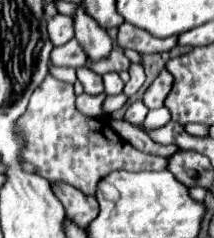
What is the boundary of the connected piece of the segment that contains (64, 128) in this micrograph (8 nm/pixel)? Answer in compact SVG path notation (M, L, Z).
M48 75L34 91L28 111L20 119L20 127L26 137L24 157L40 169L42 177L50 183L68 183L91 196L96 193L98 181L116 169L132 167L132 171L164 171L168 165L168 159L146 155L122 141L122 137L118 137L118 133L104 121L100 123L96 117L78 113L74 85L58 81L52 75Z

